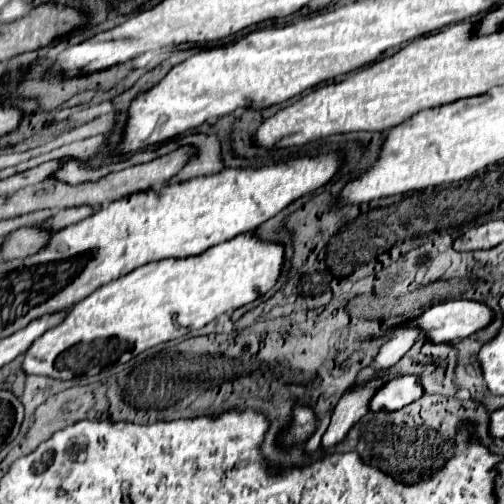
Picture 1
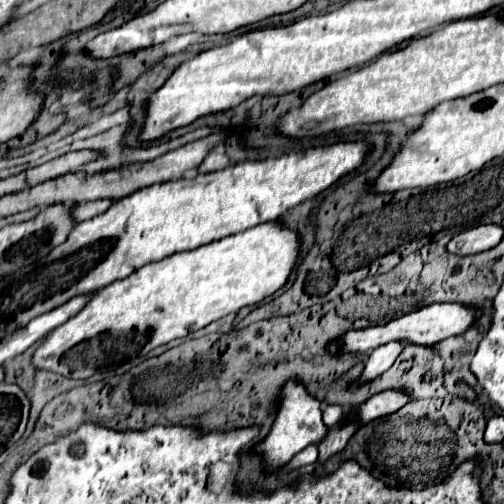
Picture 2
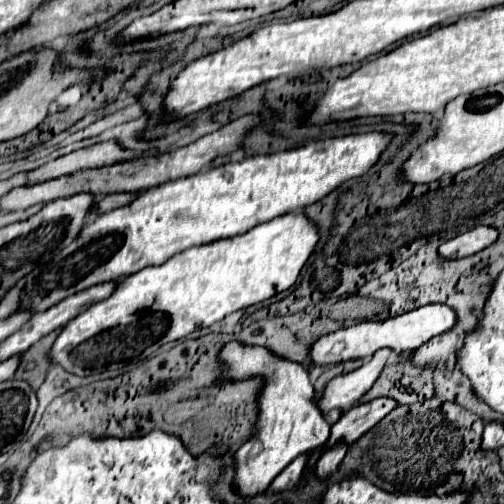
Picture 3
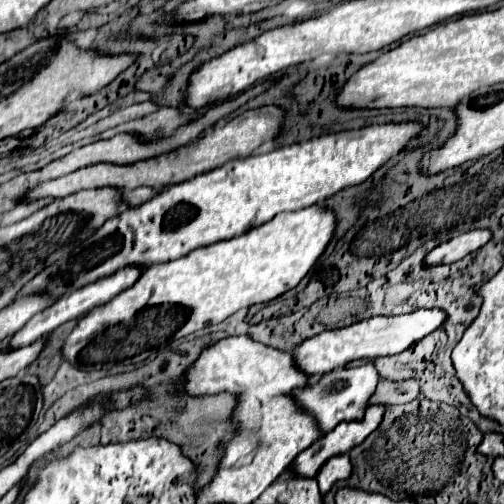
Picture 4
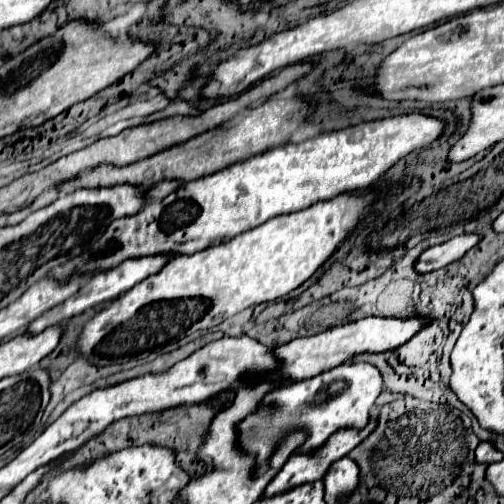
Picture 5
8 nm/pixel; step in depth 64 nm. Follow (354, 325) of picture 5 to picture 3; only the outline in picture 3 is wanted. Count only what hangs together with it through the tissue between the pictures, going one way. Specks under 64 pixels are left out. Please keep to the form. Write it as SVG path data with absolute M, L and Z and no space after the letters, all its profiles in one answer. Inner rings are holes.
M428 304L422 308L410 310L406 314L400 314L396 318L388 318L384 322L362 322L362 324L332 332L332 334L320 338L312 346L310 356L316 364L326 366L326 364L338 364L344 360L352 360L352 358L372 356L380 348L392 348L396 354L400 354L404 350L420 348L430 338L448 332L448 328L452 328L454 324L456 324L456 312L452 312L452 308L448 308L446 304Z

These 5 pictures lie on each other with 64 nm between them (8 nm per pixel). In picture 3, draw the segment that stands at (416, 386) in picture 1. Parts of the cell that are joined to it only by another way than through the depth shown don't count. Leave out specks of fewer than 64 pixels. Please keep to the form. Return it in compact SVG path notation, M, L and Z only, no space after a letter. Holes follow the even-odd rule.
M380 396L376 400L370 400L366 404L352 406L330 430L330 440L324 446L332 446L338 440L344 440L346 444L352 444L358 440L364 432L368 432L376 422L380 422L388 412L392 412L392 406L398 406L394 398Z

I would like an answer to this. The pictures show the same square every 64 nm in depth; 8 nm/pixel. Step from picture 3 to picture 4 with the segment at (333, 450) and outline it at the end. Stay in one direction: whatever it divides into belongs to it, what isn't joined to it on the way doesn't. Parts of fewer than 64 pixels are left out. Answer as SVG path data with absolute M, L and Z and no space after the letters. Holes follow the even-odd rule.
M340 454L340 456L332 456L330 460L326 460L320 468L320 472L316 474L316 480L318 480L318 486L320 486L320 492L326 494L338 480L346 480L352 472L352 466L350 466L350 458L348 454Z

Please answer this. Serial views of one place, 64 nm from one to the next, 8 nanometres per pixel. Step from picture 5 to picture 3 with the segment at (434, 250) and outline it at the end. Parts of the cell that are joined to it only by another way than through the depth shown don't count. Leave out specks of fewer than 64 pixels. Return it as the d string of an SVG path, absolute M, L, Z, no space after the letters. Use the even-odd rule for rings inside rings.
M476 226L448 242L444 242L440 246L440 256L444 258L464 258L464 256L472 256L484 248L488 248L490 244L494 244L498 240L498 230L492 226Z

